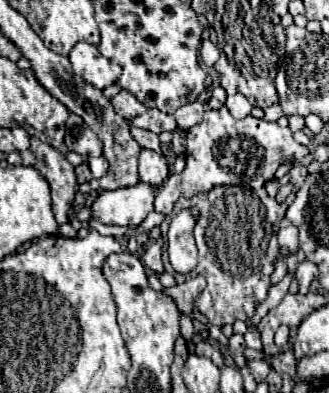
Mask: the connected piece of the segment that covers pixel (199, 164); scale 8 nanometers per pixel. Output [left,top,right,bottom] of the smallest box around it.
[155,107,309,215]

